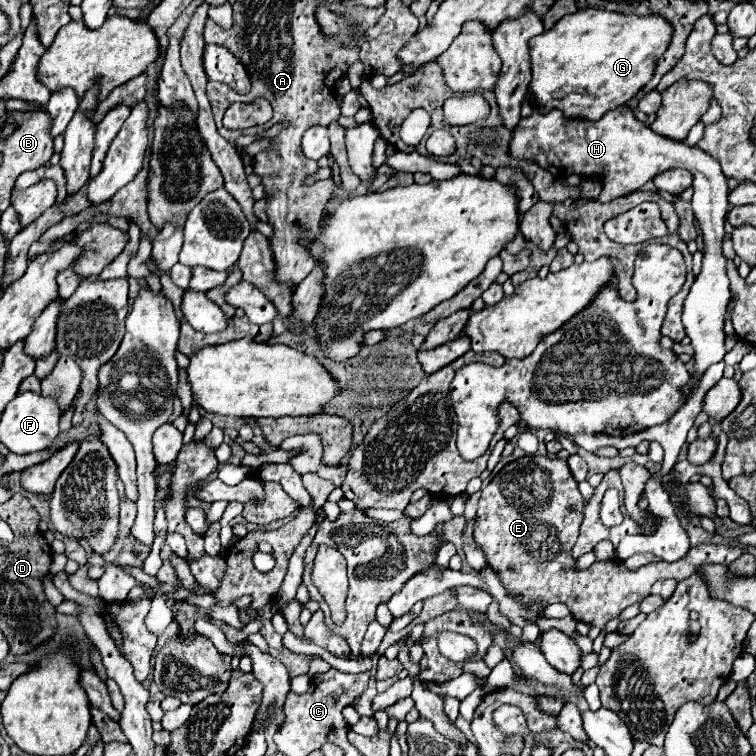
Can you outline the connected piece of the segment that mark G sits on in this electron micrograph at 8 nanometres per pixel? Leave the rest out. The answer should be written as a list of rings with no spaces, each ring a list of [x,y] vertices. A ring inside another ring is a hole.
[[[584,8],[584,10],[578,10],[574,14],[568,14],[564,16],[562,20],[558,20],[554,24],[552,30],[532,38],[532,82],[530,82],[530,92],[534,92],[534,104],[542,110],[542,112],[548,112],[550,108],[558,108],[564,112],[564,116],[568,118],[588,118],[588,120],[598,120],[602,118],[608,110],[614,110],[622,104],[626,104],[628,100],[632,100],[648,82],[650,78],[654,76],[654,70],[656,70],[656,64],[658,60],[664,56],[664,52],[668,50],[670,46],[670,40],[672,40],[672,24],[662,18],[660,14],[648,14],[648,16],[636,16],[636,14],[620,14],[620,12],[610,12],[610,10],[602,10],[602,8]]]

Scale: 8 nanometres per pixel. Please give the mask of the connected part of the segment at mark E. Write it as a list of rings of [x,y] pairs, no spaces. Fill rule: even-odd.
[[[522,456],[510,464],[506,464],[482,490],[478,516],[474,520],[474,540],[482,548],[482,552],[488,558],[488,566],[492,566],[500,576],[504,586],[512,594],[526,596],[526,600],[542,600],[546,604],[562,602],[574,612],[574,618],[598,628],[604,628],[604,624],[612,618],[616,618],[626,606],[632,606],[640,602],[646,594],[650,594],[650,586],[656,580],[674,578],[684,580],[688,574],[692,574],[702,564],[730,564],[734,562],[742,550],[736,546],[722,546],[722,544],[700,544],[690,548],[690,552],[676,560],[676,562],[650,562],[634,572],[626,570],[620,560],[608,560],[608,562],[594,562],[586,572],[574,572],[576,560],[570,558],[572,546],[578,536],[578,528],[582,522],[582,508],[584,498],[578,492],[578,484],[570,474],[570,468],[566,460],[562,458],[548,458],[548,456]]]

